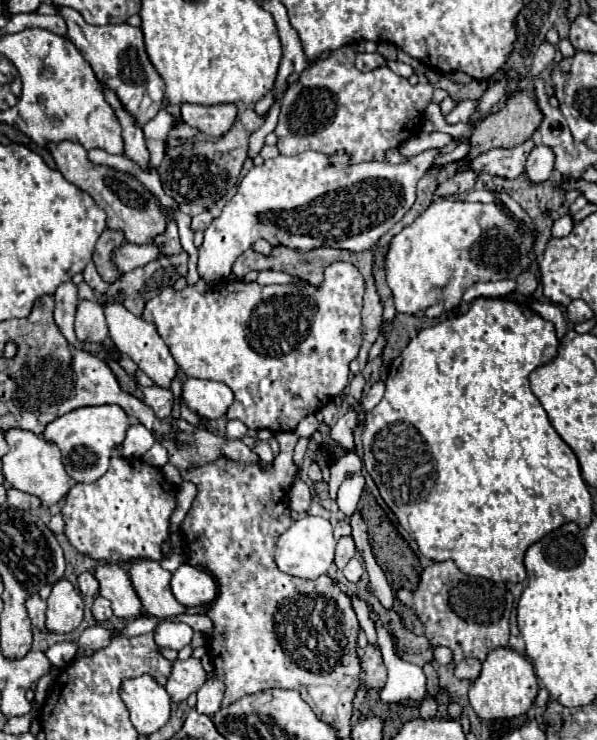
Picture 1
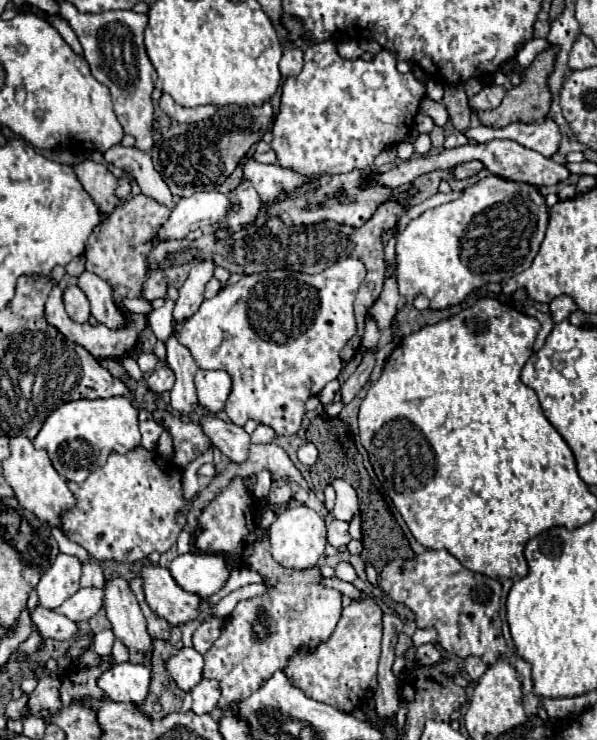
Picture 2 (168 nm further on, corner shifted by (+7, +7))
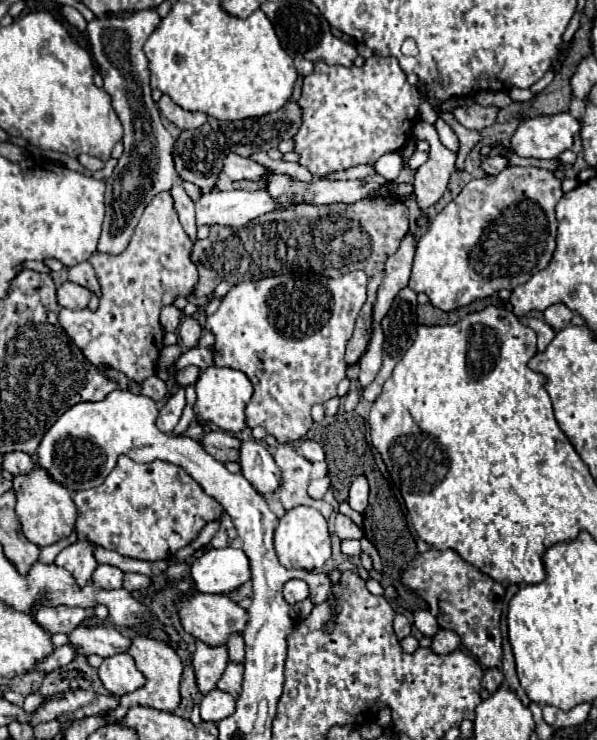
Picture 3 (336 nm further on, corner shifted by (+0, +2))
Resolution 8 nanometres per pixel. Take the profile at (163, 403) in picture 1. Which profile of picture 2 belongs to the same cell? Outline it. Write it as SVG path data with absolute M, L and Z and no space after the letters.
M156 367L156 371L152 371L150 377L146 377L146 387L152 393L170 391L172 385L174 385L174 373L170 367Z

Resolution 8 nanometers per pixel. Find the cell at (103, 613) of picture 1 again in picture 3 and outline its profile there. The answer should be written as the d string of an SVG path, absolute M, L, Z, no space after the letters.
M43 606L33 618L49 634L55 634L55 632L69 634L75 626L79 626L81 620L89 618L91 614L93 614L93 610L89 610L89 608L63 608L63 606L51 608L51 606Z

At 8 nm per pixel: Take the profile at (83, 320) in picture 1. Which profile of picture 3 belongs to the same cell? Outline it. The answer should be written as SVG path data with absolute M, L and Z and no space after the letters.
M63 282L57 288L57 304L63 308L85 308L91 298L91 292L75 282Z

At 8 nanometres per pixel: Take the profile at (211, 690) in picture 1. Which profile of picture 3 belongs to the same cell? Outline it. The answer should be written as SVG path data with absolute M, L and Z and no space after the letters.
M211 690L201 702L201 718L205 722L219 722L235 712L235 700L223 690Z

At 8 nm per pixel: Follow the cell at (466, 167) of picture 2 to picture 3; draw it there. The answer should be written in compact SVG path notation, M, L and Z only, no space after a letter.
M497 154L497 156L489 156L489 158L485 158L481 166L483 166L483 170L485 170L487 174L499 174L503 168L509 166L509 160L507 160L505 156Z

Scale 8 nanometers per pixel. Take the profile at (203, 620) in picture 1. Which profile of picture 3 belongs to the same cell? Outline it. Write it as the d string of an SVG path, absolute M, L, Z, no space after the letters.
M289 580L285 584L283 594L285 594L285 600L293 606L293 604L297 604L309 596L309 586L303 580Z

